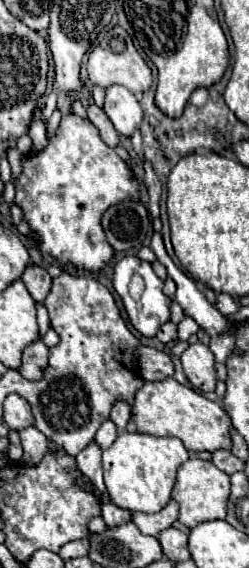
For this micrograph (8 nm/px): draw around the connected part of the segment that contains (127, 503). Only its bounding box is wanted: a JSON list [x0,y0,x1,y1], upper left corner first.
[103,432,189,514]

